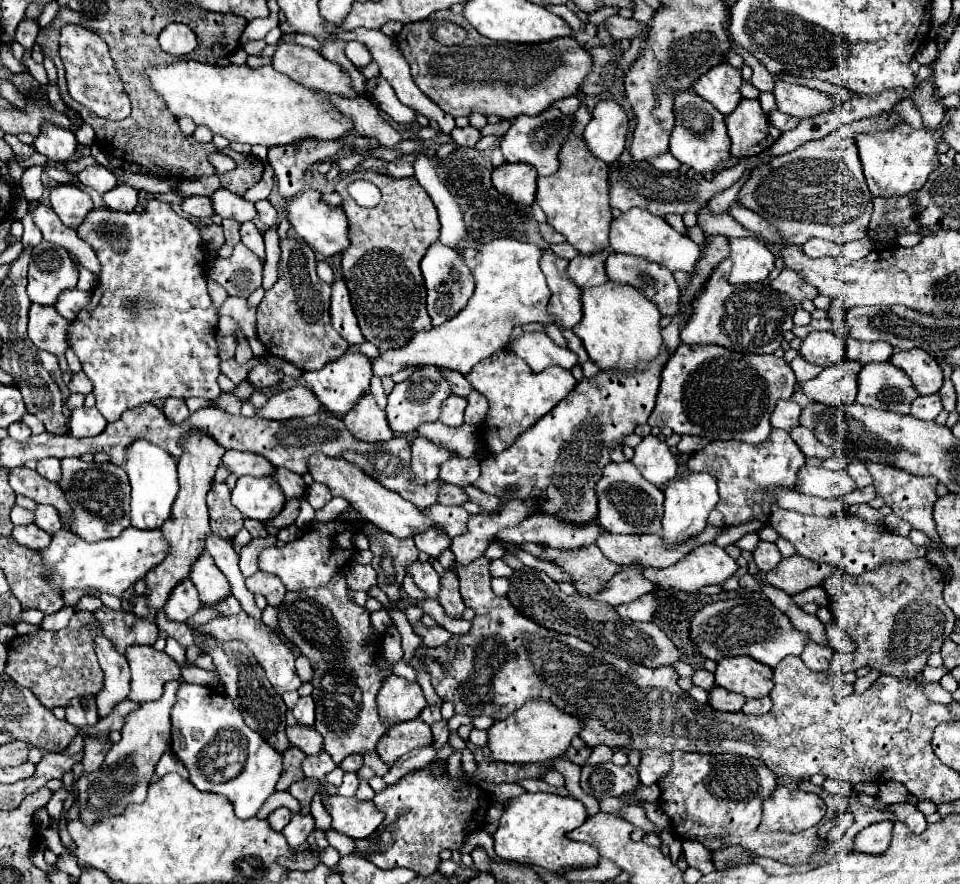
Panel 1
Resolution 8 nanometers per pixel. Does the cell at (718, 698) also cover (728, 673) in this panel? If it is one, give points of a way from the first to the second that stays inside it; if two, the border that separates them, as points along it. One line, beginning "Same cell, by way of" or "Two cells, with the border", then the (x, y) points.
Two cells, with the border (716, 684), (720, 685), (722, 688), (732, 691), (733, 693), (740, 693), (741, 695), (743, 695), (743, 697), (746, 697), (748, 700)

